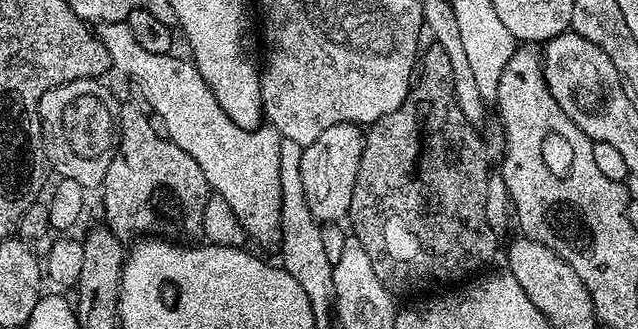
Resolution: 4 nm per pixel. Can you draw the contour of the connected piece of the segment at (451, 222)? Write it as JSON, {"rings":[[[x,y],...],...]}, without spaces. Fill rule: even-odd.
{"rings":[[[435,45],[421,56],[420,74],[400,109],[369,124],[364,135],[363,153],[352,189],[348,227],[353,238],[358,239],[368,252],[376,277],[380,277],[383,285],[398,297],[410,295],[413,291],[430,293],[435,289],[446,289],[477,276],[491,266],[489,263],[493,261],[500,243],[500,236],[489,228],[485,219],[485,199],[492,172],[490,151],[485,141],[467,123],[458,123],[458,127],[446,135],[442,123],[430,119],[430,111],[434,111],[430,103],[446,103],[446,87],[453,87],[451,62],[444,49]]]}

